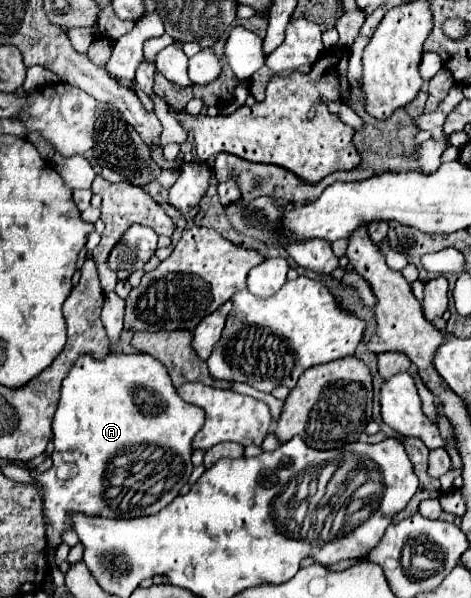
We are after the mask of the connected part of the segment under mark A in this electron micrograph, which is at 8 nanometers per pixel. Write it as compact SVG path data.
M109 352L103 360L93 358L91 354L83 354L79 356L79 360L73 364L71 372L65 376L63 380L63 388L61 388L61 402L57 408L57 414L53 418L53 444L55 444L55 452L51 454L53 460L53 468L47 470L45 474L39 474L37 480L43 484L43 516L47 520L47 542L57 548L63 540L63 532L71 530L71 514L75 512L83 512L87 516L105 516L105 518L139 518L139 516L149 516L149 514L157 514L163 506L167 506L181 490L183 484L187 484L193 464L191 464L191 440L195 438L195 434L199 432L199 428L203 428L203 418L205 412L193 404L183 402L177 396L175 386L171 384L171 378L167 374L167 368L155 360L149 354L141 354L141 352L133 352L133 354L115 354Z

